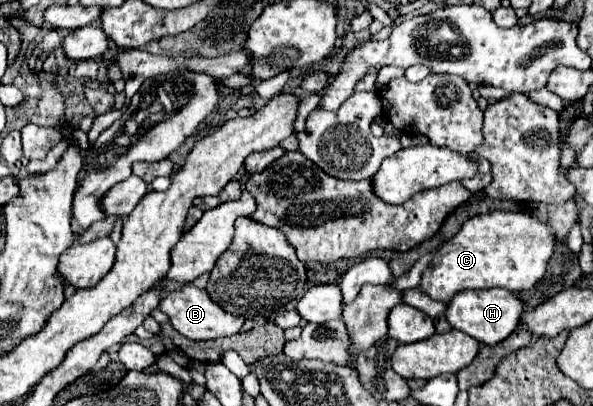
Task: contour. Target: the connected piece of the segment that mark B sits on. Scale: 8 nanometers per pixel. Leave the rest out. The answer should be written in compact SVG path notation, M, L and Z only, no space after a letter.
M185 284L177 290L173 290L171 294L167 294L159 306L161 312L165 312L169 316L169 322L173 324L173 328L187 336L189 340L215 340L215 338L223 338L223 336L233 336L241 330L243 326L243 318L241 316L231 316L229 312L223 312L223 308L219 308L219 304L215 304L205 290L195 288L193 284Z

